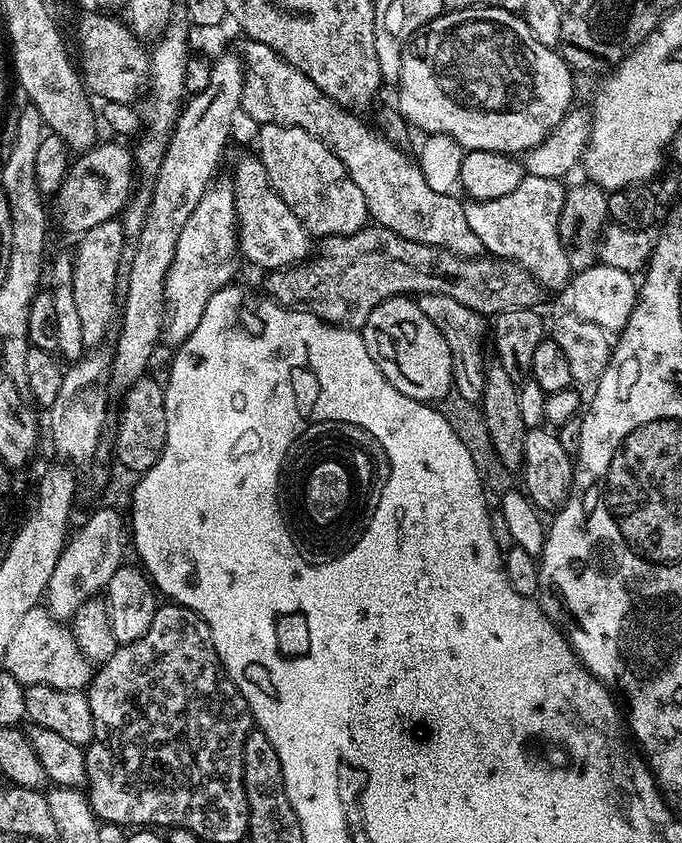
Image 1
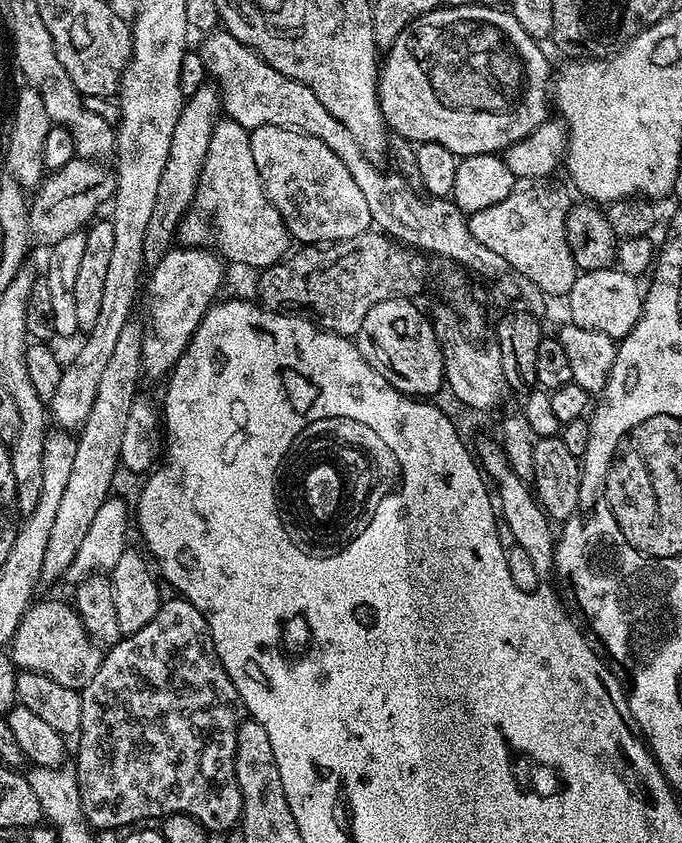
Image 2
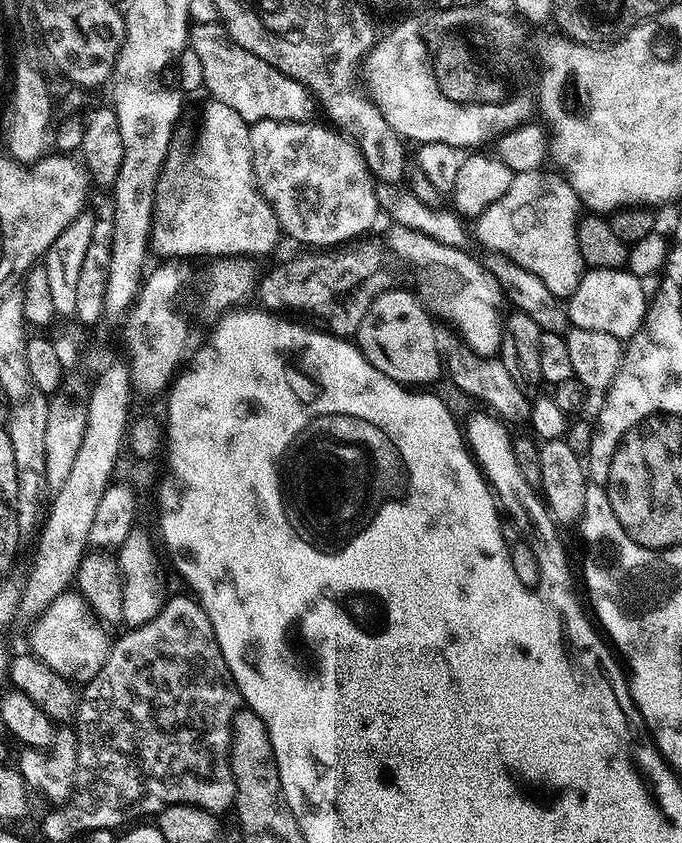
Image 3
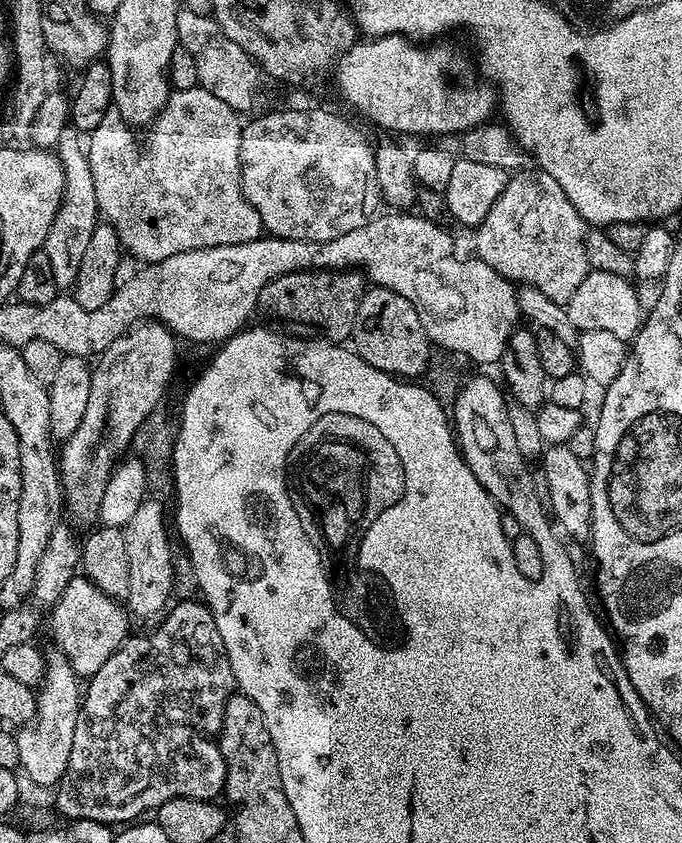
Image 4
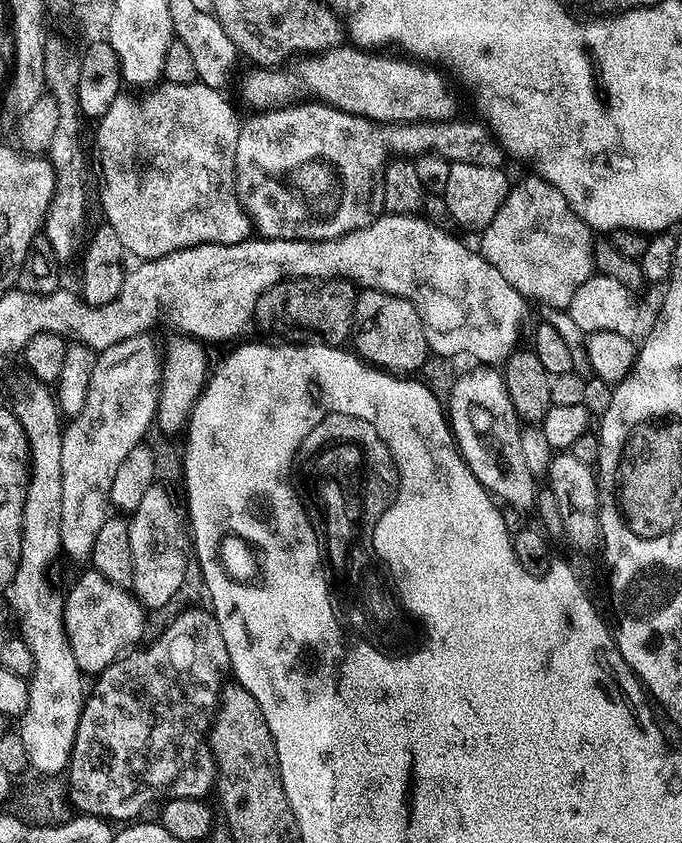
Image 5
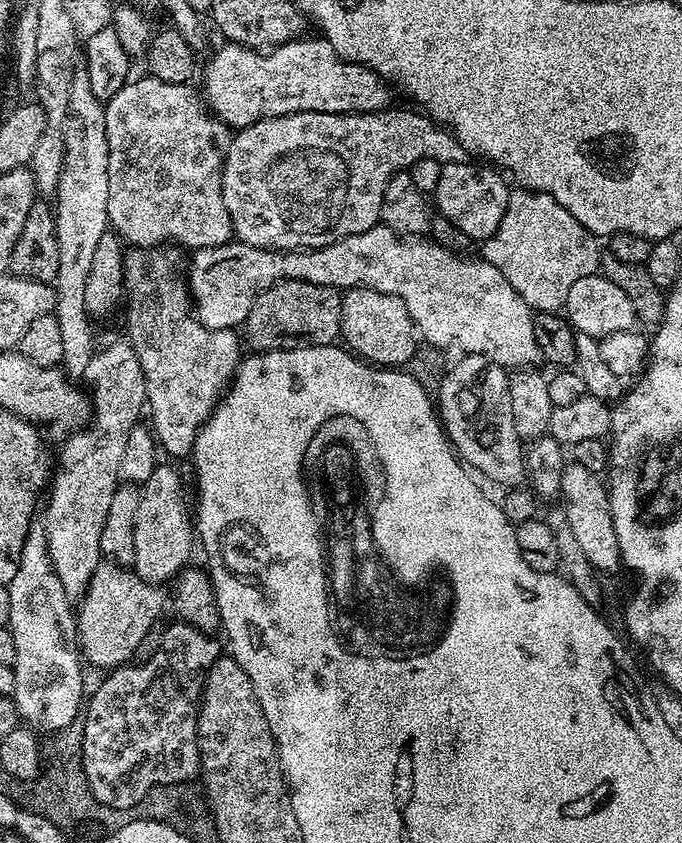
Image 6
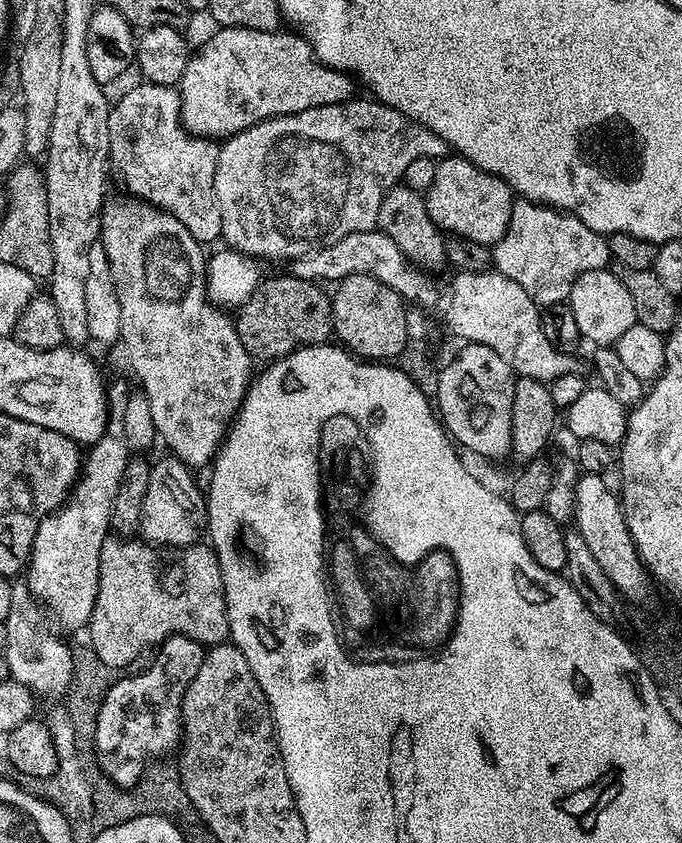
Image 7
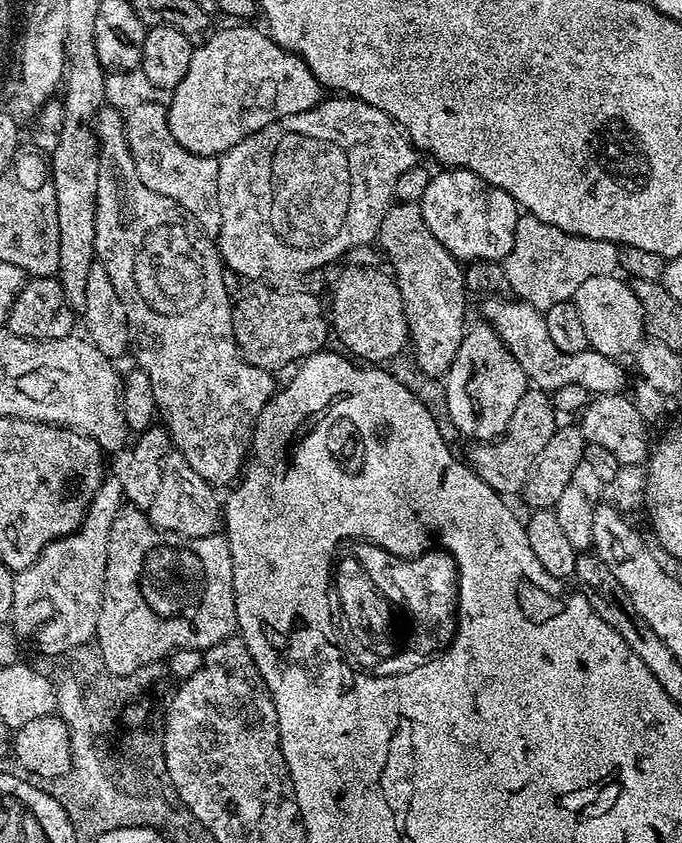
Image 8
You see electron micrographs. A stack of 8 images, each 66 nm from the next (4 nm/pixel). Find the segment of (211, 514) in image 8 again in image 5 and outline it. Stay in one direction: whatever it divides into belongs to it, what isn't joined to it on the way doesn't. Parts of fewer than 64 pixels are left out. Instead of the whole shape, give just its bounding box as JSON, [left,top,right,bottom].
[128,483,192,609]

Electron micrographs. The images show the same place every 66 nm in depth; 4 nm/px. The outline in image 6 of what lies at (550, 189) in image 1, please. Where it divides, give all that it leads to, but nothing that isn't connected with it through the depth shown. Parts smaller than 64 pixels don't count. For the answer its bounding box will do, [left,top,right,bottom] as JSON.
[482,186,600,313]

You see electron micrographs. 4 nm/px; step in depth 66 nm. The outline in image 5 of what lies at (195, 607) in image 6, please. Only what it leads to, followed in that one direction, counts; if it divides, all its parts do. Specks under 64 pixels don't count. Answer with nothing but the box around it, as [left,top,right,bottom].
[64,571,146,674]

